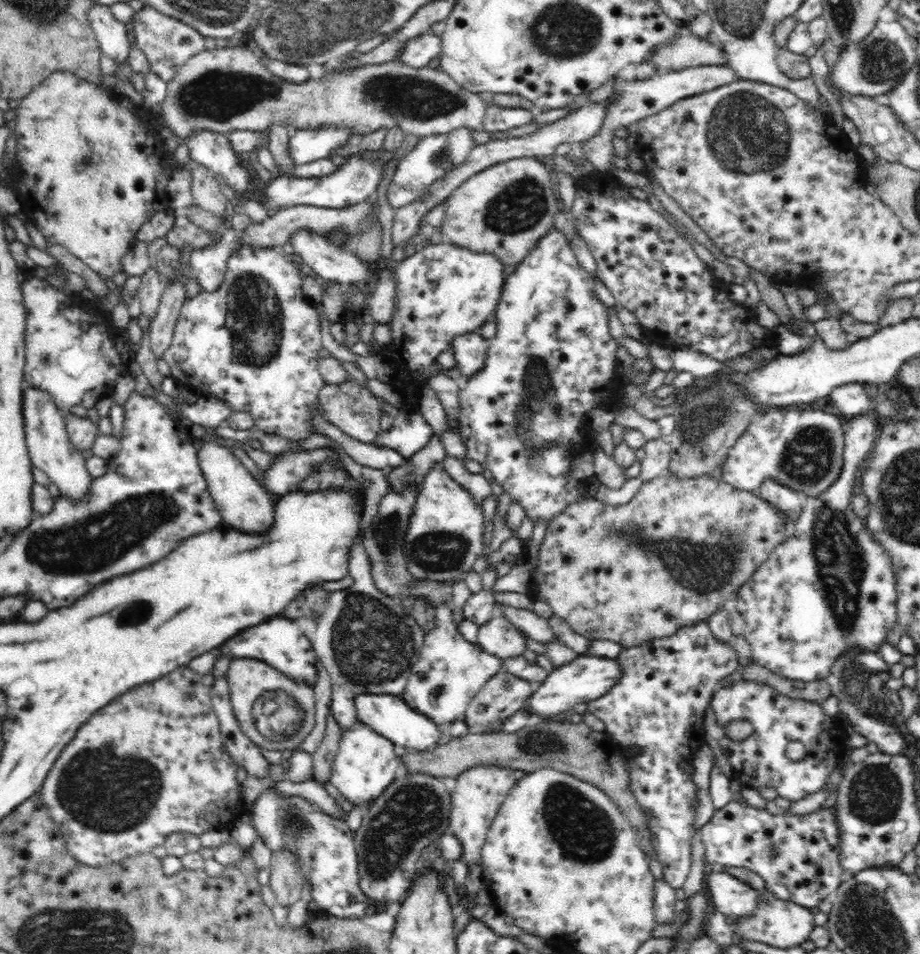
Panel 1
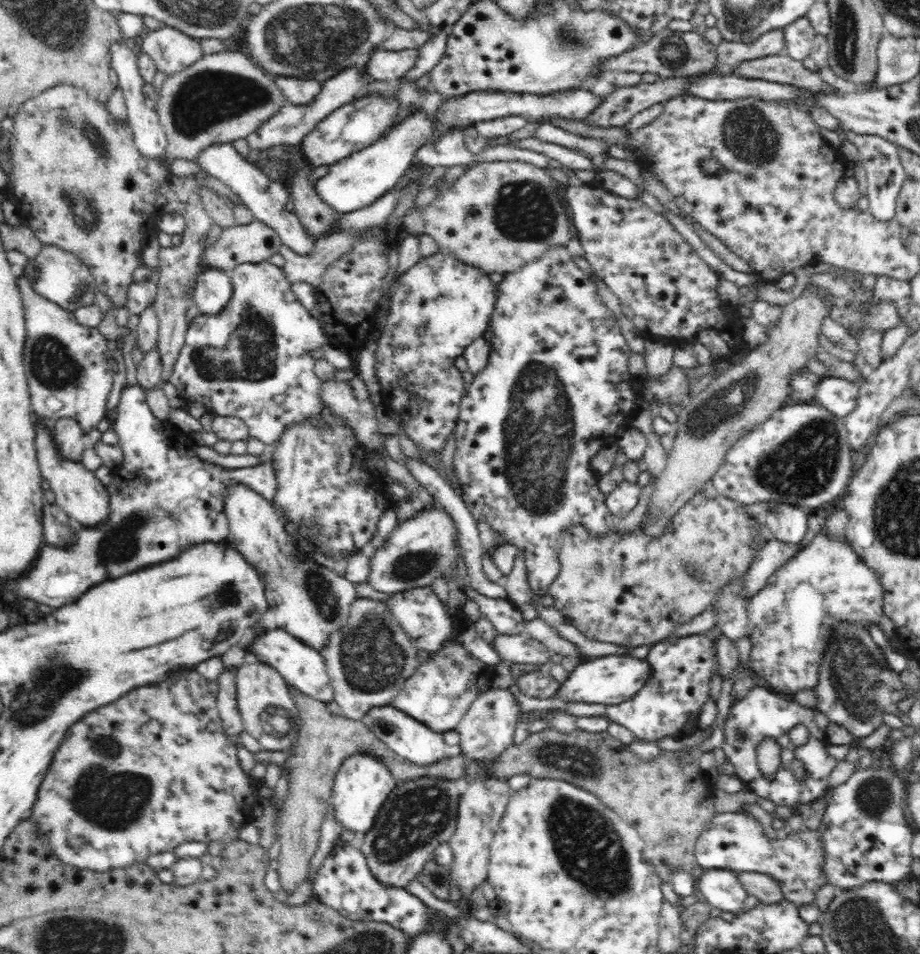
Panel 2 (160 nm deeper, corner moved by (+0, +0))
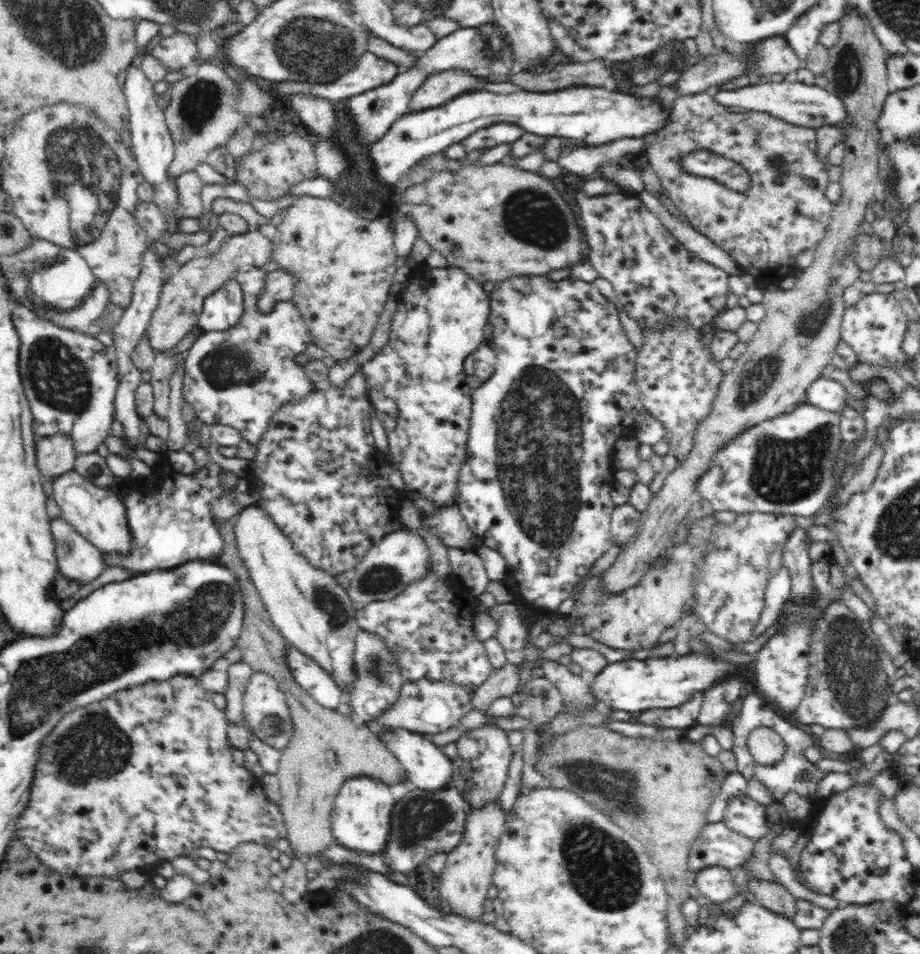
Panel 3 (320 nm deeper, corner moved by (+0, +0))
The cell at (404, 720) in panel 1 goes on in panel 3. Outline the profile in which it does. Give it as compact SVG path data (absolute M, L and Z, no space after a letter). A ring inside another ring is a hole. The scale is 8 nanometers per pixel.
M402 729L390 733L382 731L377 736L386 748L390 749L402 763L402 766L406 769L412 788L432 791L432 793L448 788L449 780L453 776L451 760L440 751L439 746L430 743L428 736Z

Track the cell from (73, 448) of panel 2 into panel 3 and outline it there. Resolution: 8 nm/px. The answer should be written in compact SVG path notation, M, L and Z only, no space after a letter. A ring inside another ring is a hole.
M67 434L42 437L35 442L37 467L42 479L51 481L73 470L77 457L72 439Z

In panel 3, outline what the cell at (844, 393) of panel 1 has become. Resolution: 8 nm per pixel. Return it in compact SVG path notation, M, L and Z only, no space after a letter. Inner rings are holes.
M821 376L807 388L805 402L822 410L841 412L851 401L849 392L843 384Z

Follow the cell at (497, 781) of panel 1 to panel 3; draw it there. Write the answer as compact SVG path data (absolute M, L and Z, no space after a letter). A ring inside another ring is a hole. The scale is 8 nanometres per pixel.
M499 800L488 802L484 808L470 808L470 812L466 814L462 840L454 850L448 852L439 880L439 896L442 905L450 906L452 914L470 920L480 920L484 914L486 892L493 885L492 878L496 868L495 849L505 830L506 817Z

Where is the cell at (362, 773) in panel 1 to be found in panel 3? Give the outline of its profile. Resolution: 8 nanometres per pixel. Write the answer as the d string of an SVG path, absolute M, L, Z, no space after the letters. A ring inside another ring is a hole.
M357 775L348 779L342 784L331 812L333 838L348 850L380 855L390 834L390 814L395 804L390 788L382 781L367 776Z

